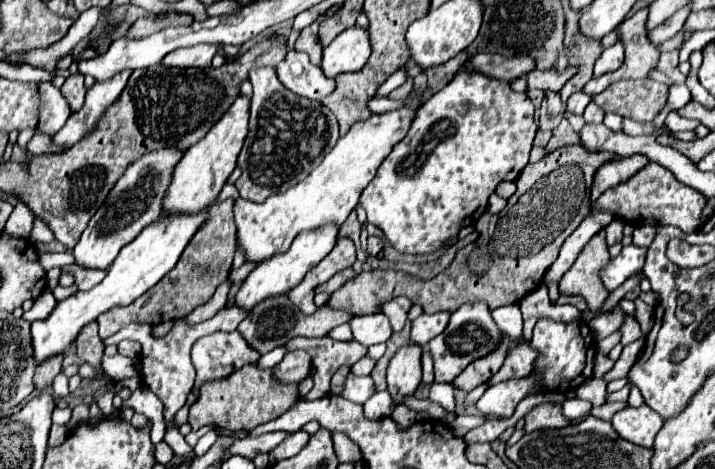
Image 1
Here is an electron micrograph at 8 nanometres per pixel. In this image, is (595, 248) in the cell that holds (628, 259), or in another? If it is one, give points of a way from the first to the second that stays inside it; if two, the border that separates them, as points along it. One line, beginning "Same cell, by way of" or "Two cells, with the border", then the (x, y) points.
Two cells, with the border (610, 258), (609, 262), (607, 262), (601, 268), (600, 271), (600, 279), (602, 285), (605, 286), (605, 288), (610, 293)

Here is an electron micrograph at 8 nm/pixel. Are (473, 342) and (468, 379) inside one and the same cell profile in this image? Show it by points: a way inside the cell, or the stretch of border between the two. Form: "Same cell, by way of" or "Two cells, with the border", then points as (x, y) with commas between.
Two cells, with the border (452, 383), (471, 362), (489, 357), (495, 350), (498, 350), (502, 339)

